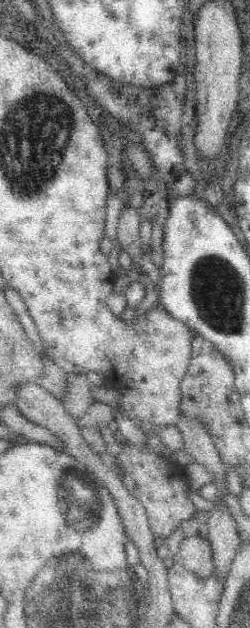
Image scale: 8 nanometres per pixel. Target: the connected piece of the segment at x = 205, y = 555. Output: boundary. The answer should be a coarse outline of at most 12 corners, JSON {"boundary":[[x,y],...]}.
{"boundary":[[206,532],[184,537],[182,565],[198,577],[213,575],[212,542]]}

